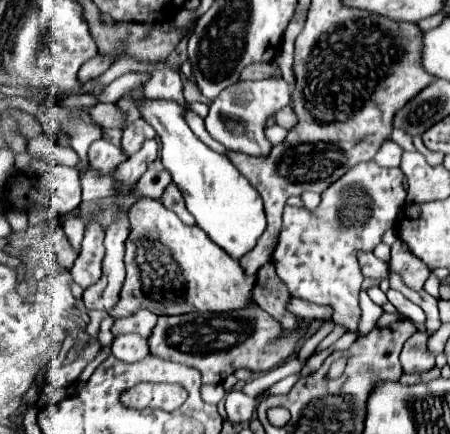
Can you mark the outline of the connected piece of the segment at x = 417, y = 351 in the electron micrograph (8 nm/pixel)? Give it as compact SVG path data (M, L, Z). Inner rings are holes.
M416 332L410 336L400 353L403 371L408 374L422 374L434 368L434 354L428 350L428 334Z

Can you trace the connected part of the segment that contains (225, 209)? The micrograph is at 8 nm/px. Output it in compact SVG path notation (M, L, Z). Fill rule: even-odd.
M140 96L134 104L140 110L140 116L146 118L160 136L162 164L182 192L198 228L202 228L208 238L230 256L242 258L248 252L248 246L256 246L256 240L266 230L266 214L260 194L226 156L218 156L218 152L206 148L206 144L198 140L184 120L184 108L176 100L152 100Z

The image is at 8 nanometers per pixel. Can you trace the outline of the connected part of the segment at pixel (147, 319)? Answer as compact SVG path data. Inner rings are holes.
M138 310L134 316L128 318L120 318L112 324L112 336L122 336L122 334L140 334L144 338L150 336L154 324L156 324L156 314L146 312L146 310Z

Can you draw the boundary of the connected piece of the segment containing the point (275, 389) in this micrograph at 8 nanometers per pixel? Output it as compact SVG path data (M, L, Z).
M296 374L296 376L288 376L288 378L284 378L284 380L280 380L278 384L274 384L268 392L272 392L272 394L288 394L290 390L292 390L292 386L298 382L302 378L302 374Z

